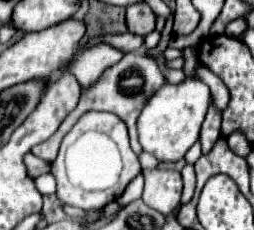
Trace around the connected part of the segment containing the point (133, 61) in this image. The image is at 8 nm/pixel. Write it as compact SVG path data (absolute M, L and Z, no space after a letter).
M130 52L130 54L124 54L124 58L122 58L118 64L106 68L106 70L102 72L102 76L100 76L92 86L82 88L78 106L64 118L64 122L60 124L60 128L54 132L54 136L52 136L50 140L46 140L46 142L42 142L42 144L38 144L38 146L32 148L32 154L38 156L38 158L42 158L42 160L54 160L56 154L58 154L58 146L60 146L62 136L64 136L64 134L76 124L76 120L78 120L84 112L88 112L88 110L106 110L106 112L118 114L118 116L126 122L126 126L128 126L132 150L134 150L136 154L140 154L140 152L142 152L142 146L138 144L138 136L136 136L136 118L138 118L138 114L142 112L144 104L150 100L150 96L152 96L158 88L162 88L164 82L166 82L166 80L164 80L162 72L158 70L156 60L154 60L152 56L148 56L146 52Z

